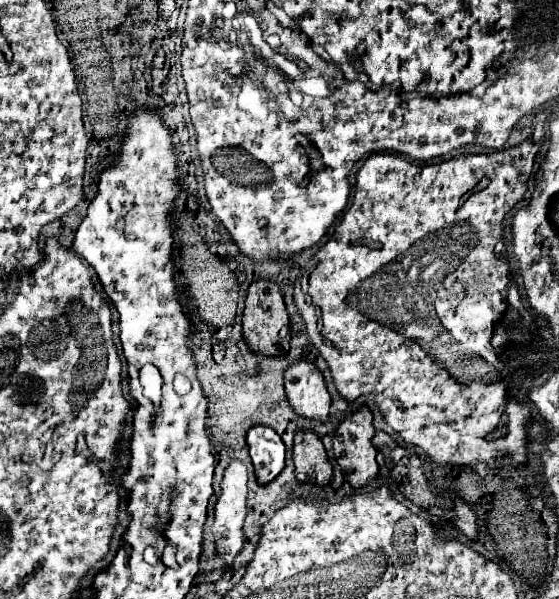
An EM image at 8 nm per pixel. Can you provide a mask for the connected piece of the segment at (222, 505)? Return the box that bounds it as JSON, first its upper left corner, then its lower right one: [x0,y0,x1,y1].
[213,459,247,565]

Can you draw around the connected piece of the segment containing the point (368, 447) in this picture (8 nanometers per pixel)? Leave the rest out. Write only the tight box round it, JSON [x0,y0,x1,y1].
[333,405,379,487]

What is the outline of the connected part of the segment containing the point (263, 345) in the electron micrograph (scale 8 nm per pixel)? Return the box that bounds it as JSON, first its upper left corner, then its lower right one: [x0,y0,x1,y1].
[243,277,291,357]

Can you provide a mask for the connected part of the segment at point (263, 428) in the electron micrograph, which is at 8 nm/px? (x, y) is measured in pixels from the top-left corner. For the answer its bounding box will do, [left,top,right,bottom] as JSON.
[247,425,285,485]

